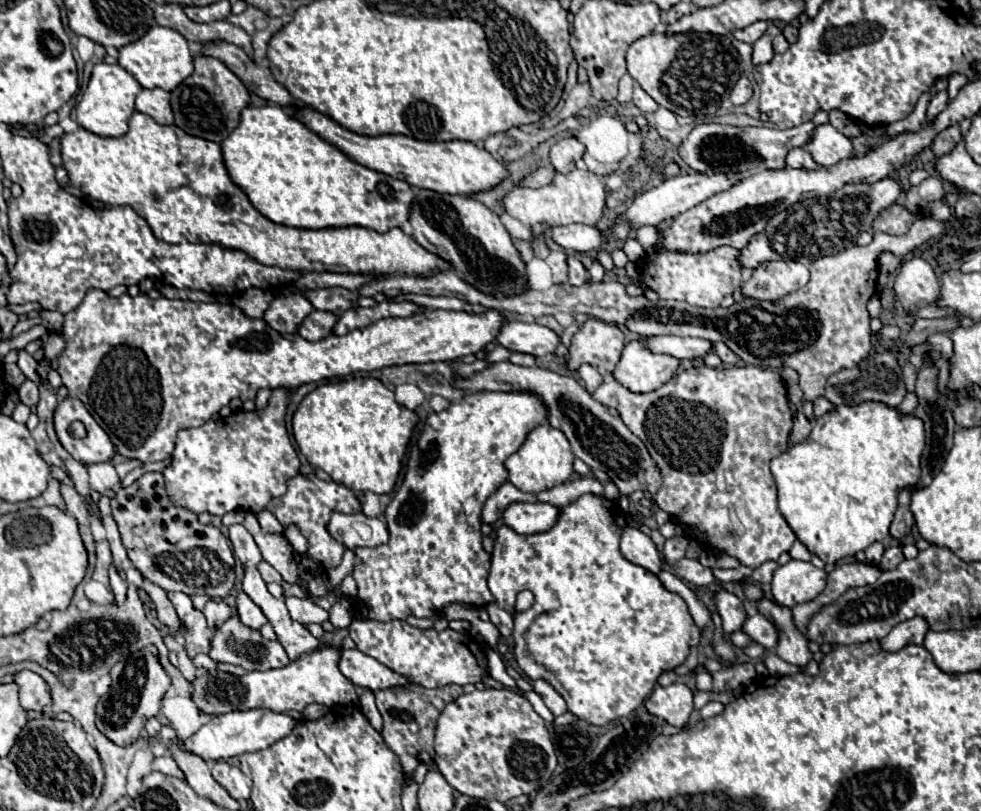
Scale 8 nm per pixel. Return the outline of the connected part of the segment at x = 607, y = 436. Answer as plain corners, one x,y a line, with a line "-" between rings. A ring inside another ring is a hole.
498,362
482,372
476,372
470,378
458,378
458,388
464,390
492,390
492,392
532,392
536,394
546,410
548,410
548,422
554,428
560,428
570,446
572,454
580,458
590,468
602,470
610,476
610,480
618,486
618,490
626,496
630,496
634,490
648,490
656,492
660,486
660,472
656,464
652,462
646,446
624,426
622,418
614,418
608,414
608,408
604,408
600,402
590,398
590,394
572,378
566,374
542,370
538,366
524,368
516,366
512,362

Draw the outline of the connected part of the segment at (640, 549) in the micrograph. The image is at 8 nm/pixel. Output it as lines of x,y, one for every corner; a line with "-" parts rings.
628,526
622,534
620,550
622,550
622,556
626,560
630,560
632,564
638,564
638,566
650,570
652,574
660,574
660,570
662,570
660,552
658,552
656,544
652,542
652,538
648,534
644,534
642,530

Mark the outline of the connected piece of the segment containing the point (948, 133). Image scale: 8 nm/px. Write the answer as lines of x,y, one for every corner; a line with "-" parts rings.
950,126
950,128
942,130
942,132
934,138
934,142
932,142
932,150
934,150
936,156
948,154
960,140
962,140
962,136
960,136
960,128
958,128
958,126

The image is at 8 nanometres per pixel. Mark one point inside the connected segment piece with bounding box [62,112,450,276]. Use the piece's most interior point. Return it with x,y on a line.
198,202

